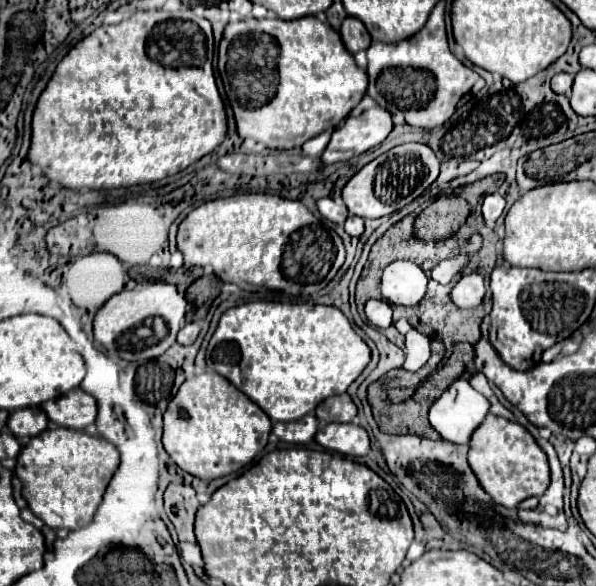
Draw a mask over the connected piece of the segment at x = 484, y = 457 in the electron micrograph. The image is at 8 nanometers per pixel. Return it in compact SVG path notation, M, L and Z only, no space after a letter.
M488 414L468 442L468 464L476 474L478 484L484 492L506 508L516 508L530 496L542 496L550 484L548 460L544 460L542 448L536 444L532 434L518 422Z

